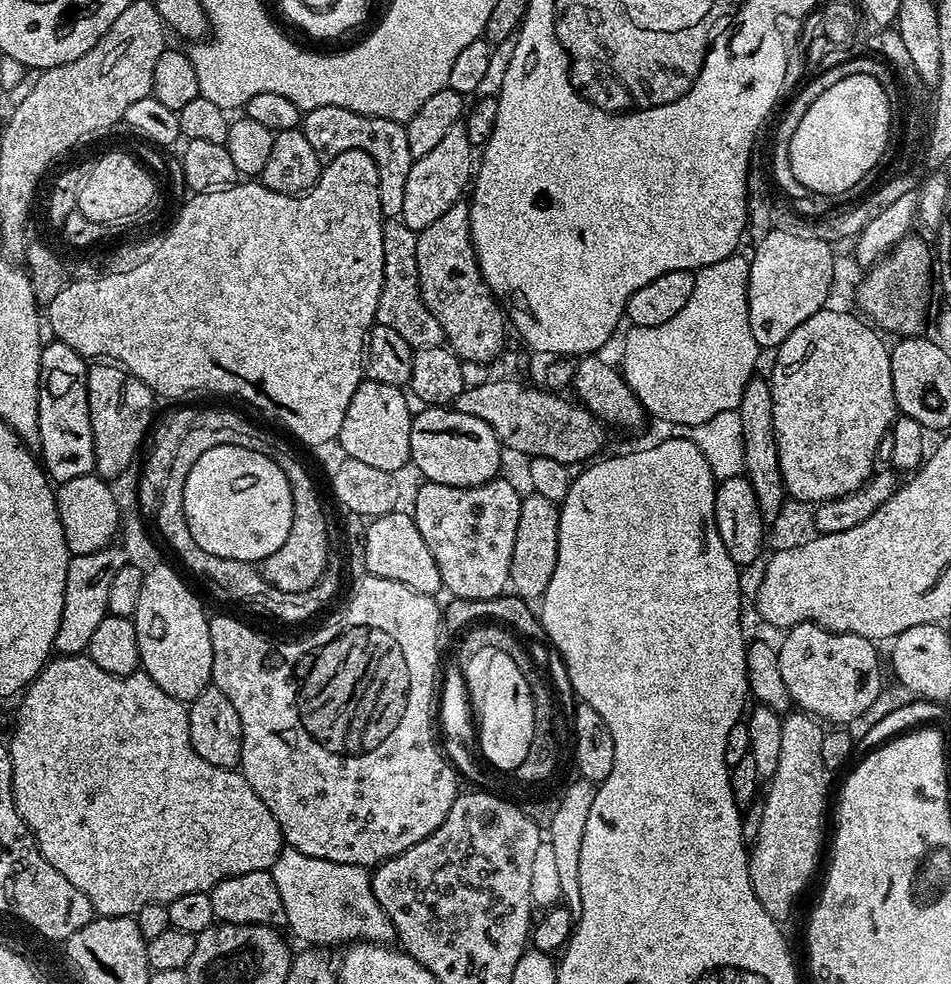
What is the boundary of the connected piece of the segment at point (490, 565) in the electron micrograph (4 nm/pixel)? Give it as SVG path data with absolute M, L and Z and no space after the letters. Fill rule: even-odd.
M497 478L473 488L424 482L416 492L414 515L418 534L422 534L426 546L430 546L430 554L434 554L434 562L438 562L438 574L442 574L444 588L452 591L451 595L457 600L489 600L505 595L509 587L508 575L514 554L522 492L504 479Z

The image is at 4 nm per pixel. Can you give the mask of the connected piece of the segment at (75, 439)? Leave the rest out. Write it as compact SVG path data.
M53 340L43 347L38 398L38 456L44 471L56 482L91 476L96 466L88 405L88 370L87 361L65 343Z

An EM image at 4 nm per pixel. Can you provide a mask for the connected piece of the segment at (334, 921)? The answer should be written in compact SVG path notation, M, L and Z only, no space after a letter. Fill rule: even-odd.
M285 845L281 848L275 866L270 871L281 895L286 926L304 940L303 943L314 946L325 946L324 944L336 942L388 944L393 939L390 918L384 913L382 906L378 905L378 900L374 897L371 875L363 865L312 858Z

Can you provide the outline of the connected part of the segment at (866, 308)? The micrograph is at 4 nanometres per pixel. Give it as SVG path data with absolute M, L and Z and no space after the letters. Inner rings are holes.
M916 234L903 236L892 251L886 253L865 272L868 273L865 274L864 281L856 288L855 307L877 329L885 333L900 332L896 334L901 337L923 333L924 323L928 320L928 295L931 294L932 288L934 292L933 249L927 248Z

